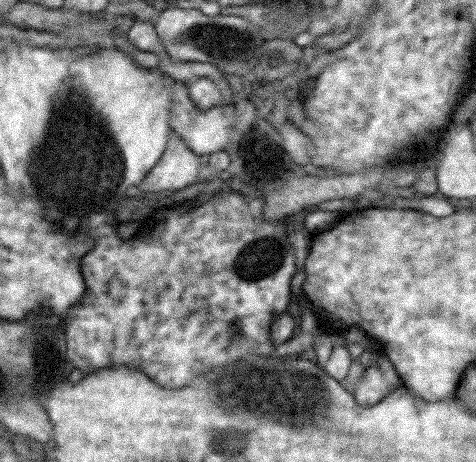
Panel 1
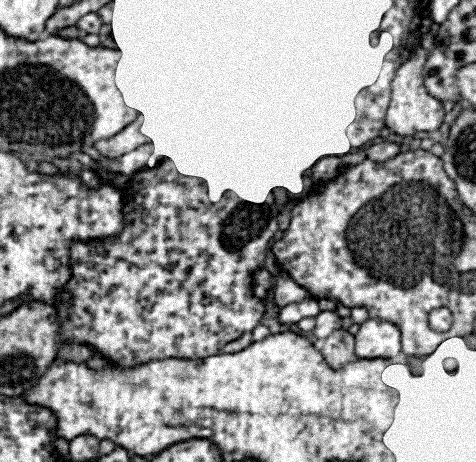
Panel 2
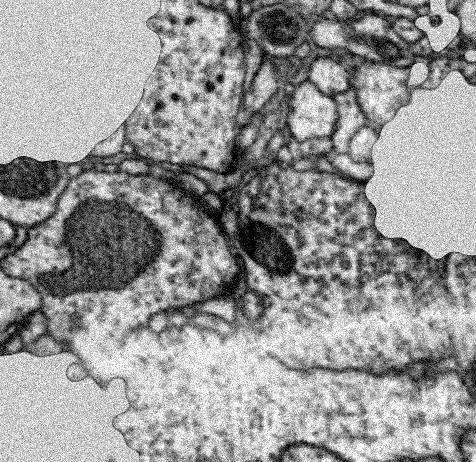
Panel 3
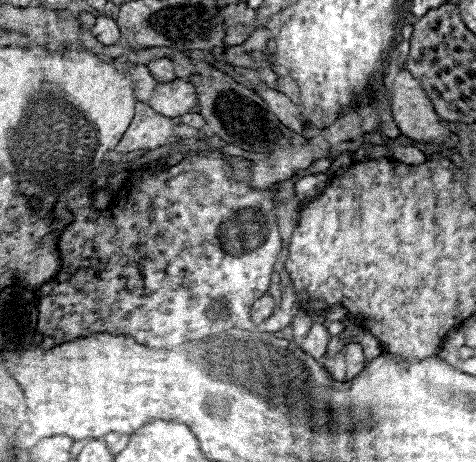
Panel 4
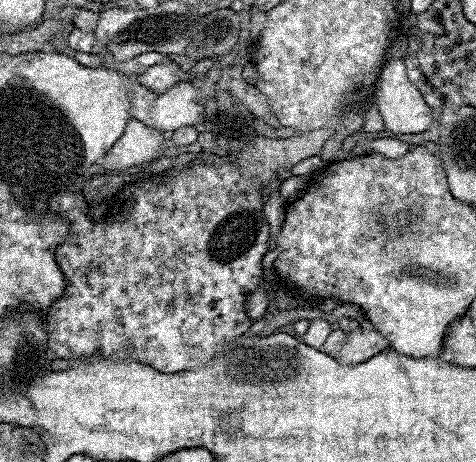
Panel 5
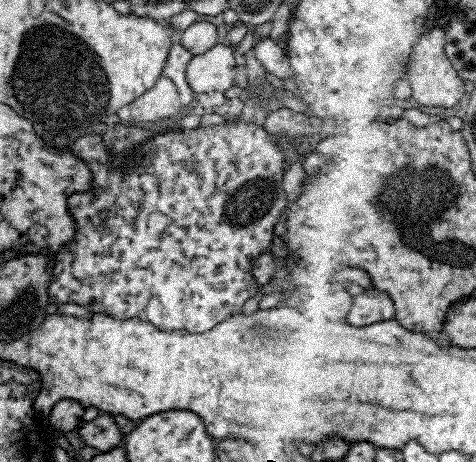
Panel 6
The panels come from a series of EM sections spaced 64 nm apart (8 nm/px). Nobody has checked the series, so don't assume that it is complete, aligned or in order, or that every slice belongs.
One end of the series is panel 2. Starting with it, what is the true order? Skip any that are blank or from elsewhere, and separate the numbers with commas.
2, 3, 6, 5, 1, 4

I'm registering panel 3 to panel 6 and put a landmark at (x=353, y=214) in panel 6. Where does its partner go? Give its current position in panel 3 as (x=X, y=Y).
(x=168, y=261)

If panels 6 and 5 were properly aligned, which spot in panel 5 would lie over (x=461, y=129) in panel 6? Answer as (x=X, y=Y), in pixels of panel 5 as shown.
(x=434, y=152)

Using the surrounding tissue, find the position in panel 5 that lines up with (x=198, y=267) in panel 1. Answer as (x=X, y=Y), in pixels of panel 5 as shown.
(x=172, y=251)

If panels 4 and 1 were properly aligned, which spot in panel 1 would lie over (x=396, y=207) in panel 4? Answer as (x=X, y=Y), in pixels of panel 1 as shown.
(x=413, y=247)

